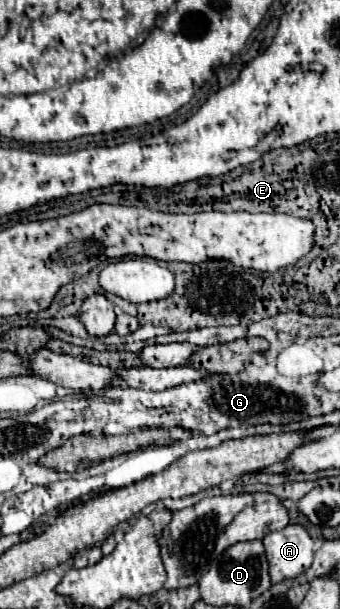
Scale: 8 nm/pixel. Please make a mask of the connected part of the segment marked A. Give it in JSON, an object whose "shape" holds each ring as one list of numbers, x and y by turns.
{"shape":[[289,524,283,530,269,532,263,538,271,582,295,578,313,562,313,538,299,524]]}

